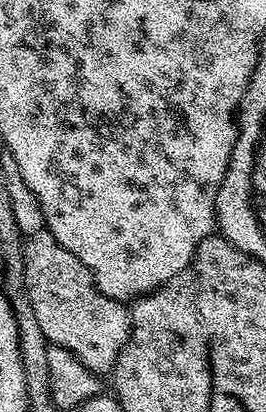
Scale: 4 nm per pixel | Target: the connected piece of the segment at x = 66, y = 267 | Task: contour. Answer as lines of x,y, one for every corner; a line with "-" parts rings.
51,233
30,234
23,247
23,258
29,303
33,303
33,315
37,315
47,344
69,351
91,373
110,374
121,347
125,347
131,334
128,306
101,292
89,267
85,267
77,255
65,251

